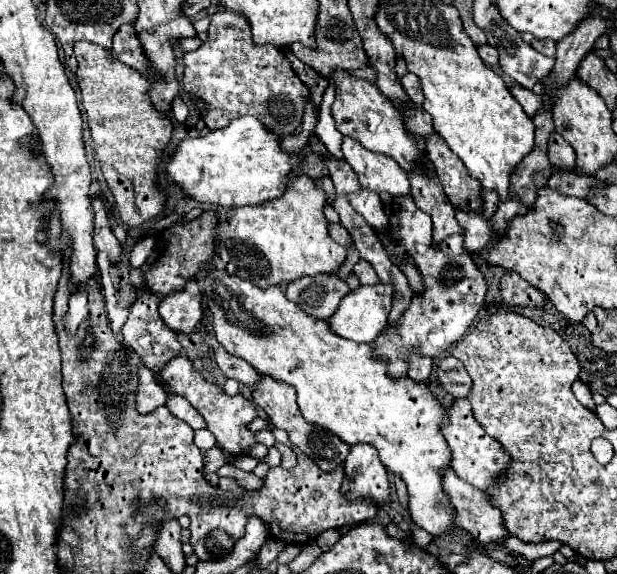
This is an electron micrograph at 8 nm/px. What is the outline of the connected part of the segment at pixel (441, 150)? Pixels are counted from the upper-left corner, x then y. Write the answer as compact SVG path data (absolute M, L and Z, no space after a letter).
M432 133L426 141L426 149L450 203L458 209L470 207L472 211L482 211L482 185L478 185L478 181L474 181L474 177L466 173L466 167L462 165L460 157L450 153L446 141Z

